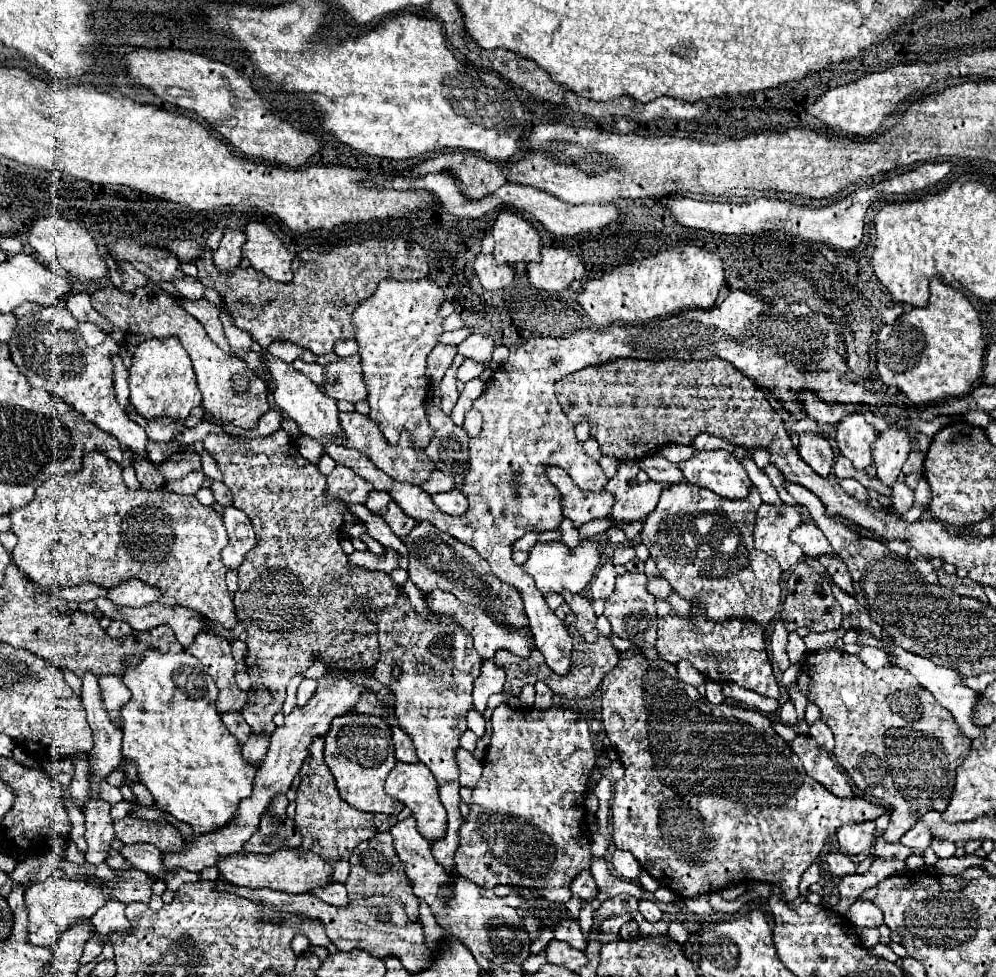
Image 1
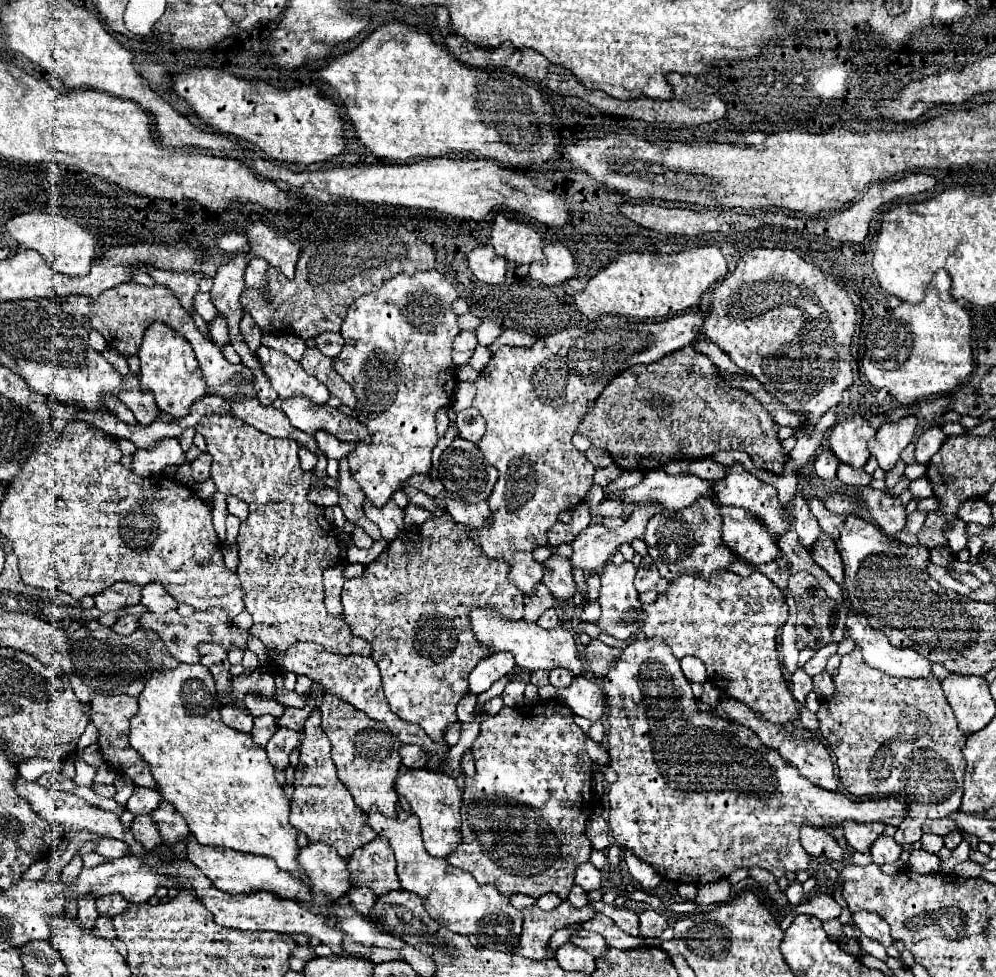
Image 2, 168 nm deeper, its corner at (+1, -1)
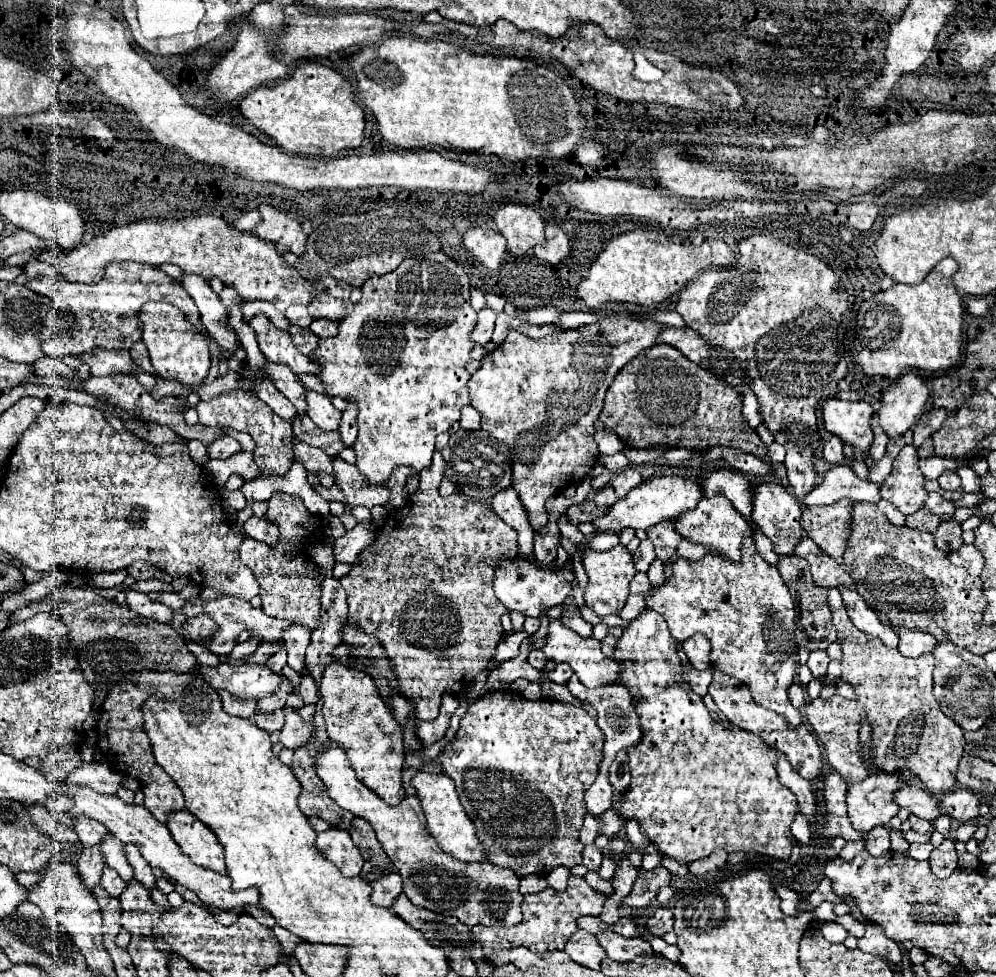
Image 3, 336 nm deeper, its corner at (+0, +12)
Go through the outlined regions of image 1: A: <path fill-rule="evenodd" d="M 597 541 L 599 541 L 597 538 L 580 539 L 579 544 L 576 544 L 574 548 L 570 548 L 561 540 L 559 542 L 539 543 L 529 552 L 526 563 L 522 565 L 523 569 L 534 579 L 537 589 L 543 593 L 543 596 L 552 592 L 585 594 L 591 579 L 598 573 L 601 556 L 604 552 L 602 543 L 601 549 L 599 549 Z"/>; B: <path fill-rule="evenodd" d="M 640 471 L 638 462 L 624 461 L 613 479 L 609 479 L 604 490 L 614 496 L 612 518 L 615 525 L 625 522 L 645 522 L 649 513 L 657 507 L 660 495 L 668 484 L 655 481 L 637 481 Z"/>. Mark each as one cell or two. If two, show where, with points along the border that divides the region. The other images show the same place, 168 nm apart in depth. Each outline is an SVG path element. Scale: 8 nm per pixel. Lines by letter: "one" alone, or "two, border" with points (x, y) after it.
A: one
B: one

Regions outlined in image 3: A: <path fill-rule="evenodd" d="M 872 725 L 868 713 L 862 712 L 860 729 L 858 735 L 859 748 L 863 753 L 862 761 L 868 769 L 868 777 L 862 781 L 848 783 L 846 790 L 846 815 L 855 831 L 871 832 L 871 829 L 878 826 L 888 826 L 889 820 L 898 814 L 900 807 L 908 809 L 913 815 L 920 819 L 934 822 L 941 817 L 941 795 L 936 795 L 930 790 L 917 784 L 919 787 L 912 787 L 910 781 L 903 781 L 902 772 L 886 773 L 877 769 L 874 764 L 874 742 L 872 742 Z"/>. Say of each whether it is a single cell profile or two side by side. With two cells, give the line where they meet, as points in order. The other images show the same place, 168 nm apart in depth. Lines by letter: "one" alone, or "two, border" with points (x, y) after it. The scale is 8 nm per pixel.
A: two, border (909, 784), (902, 786), (893, 795), (894, 802), (900, 806)

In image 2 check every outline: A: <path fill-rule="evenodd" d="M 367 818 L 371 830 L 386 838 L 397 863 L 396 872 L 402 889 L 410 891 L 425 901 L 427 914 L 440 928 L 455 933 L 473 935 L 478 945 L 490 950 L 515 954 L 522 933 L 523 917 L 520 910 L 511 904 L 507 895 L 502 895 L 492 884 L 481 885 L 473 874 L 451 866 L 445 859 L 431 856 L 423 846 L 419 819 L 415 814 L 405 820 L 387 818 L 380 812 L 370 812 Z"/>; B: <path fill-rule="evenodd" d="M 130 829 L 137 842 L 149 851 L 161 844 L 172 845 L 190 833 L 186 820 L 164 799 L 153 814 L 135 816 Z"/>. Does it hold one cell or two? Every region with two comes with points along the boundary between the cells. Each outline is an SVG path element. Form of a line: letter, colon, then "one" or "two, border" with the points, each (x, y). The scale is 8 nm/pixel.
A: one
B: two, border (151, 815), (157, 825), (163, 843)

